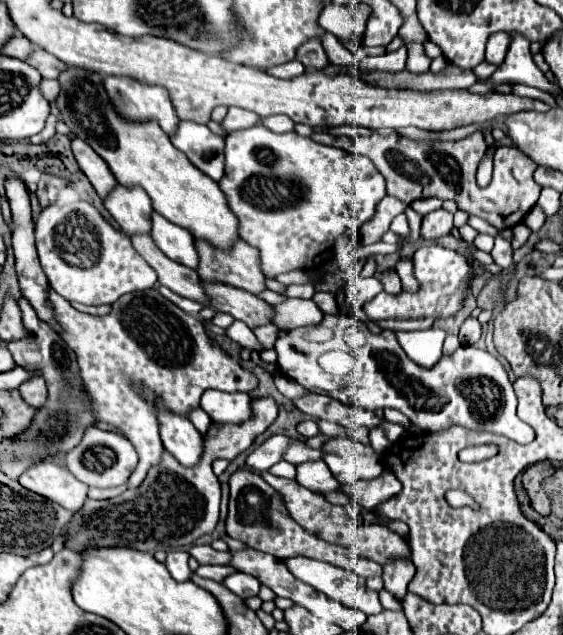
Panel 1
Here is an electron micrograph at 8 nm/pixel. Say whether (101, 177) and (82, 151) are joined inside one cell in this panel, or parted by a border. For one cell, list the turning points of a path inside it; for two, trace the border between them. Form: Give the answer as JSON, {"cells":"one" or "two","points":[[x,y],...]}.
{"cells":"one","points":[[90,164]]}

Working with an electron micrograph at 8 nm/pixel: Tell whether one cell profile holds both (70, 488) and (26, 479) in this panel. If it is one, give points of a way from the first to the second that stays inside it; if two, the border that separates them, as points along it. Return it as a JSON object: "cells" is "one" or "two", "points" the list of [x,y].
{"cells":"one","points":[[50,490]]}

